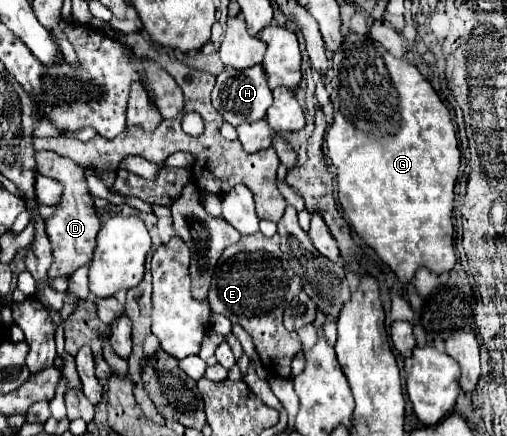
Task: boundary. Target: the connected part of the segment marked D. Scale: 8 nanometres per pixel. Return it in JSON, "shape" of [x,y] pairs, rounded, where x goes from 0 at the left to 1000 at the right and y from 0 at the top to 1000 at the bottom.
{"shape":[[[79,346],[71,351],[71,392],[79,401],[103,406],[126,420],[122,461],[110,470],[110,489],[91,507],[91,534],[103,557],[103,585],[107,585],[107,603],[95,622],[95,635],[99,640],[138,635],[150,617],[158,617],[162,608],[174,608],[185,589],[189,539],[197,525],[193,484],[181,475],[181,452],[174,443],[170,411],[166,411],[166,388],[154,383],[146,369],[118,360],[107,346]]]}

